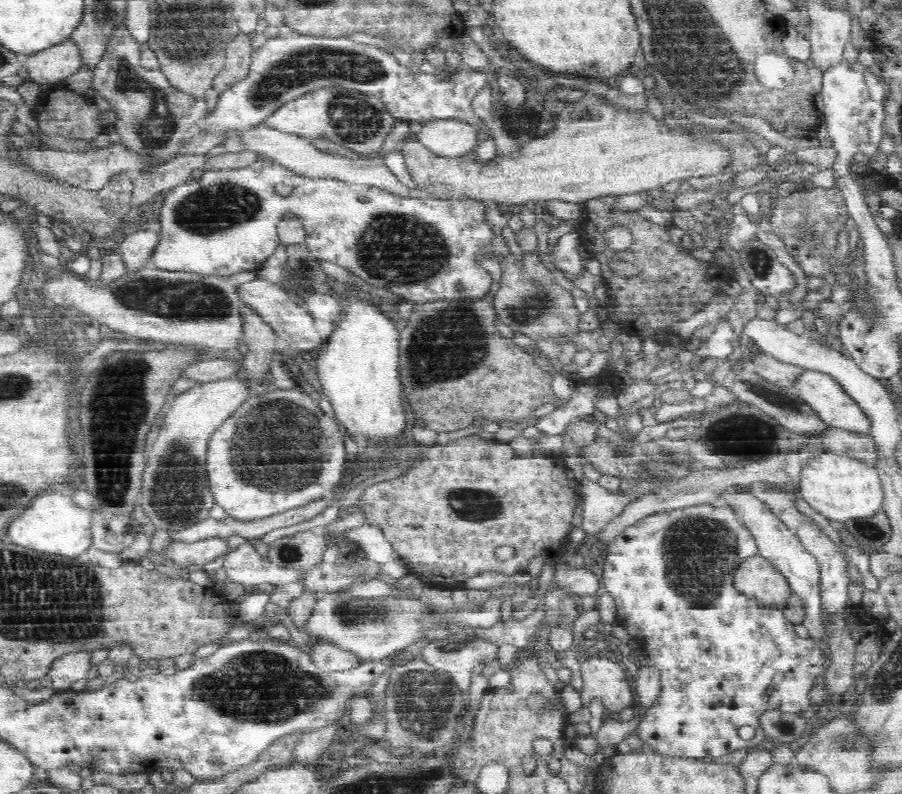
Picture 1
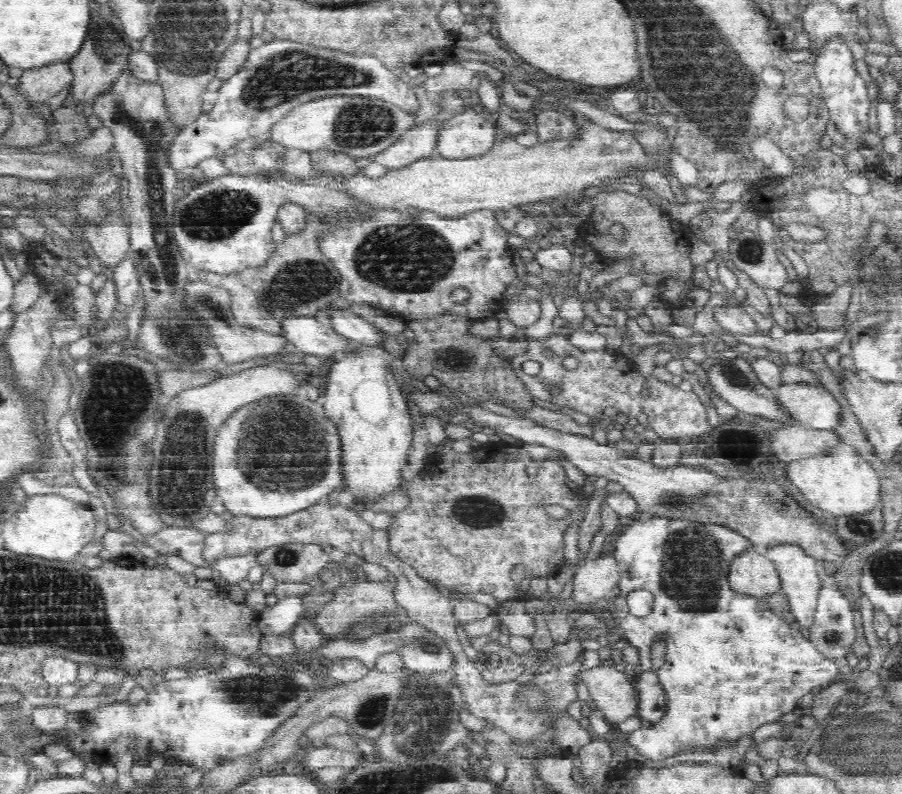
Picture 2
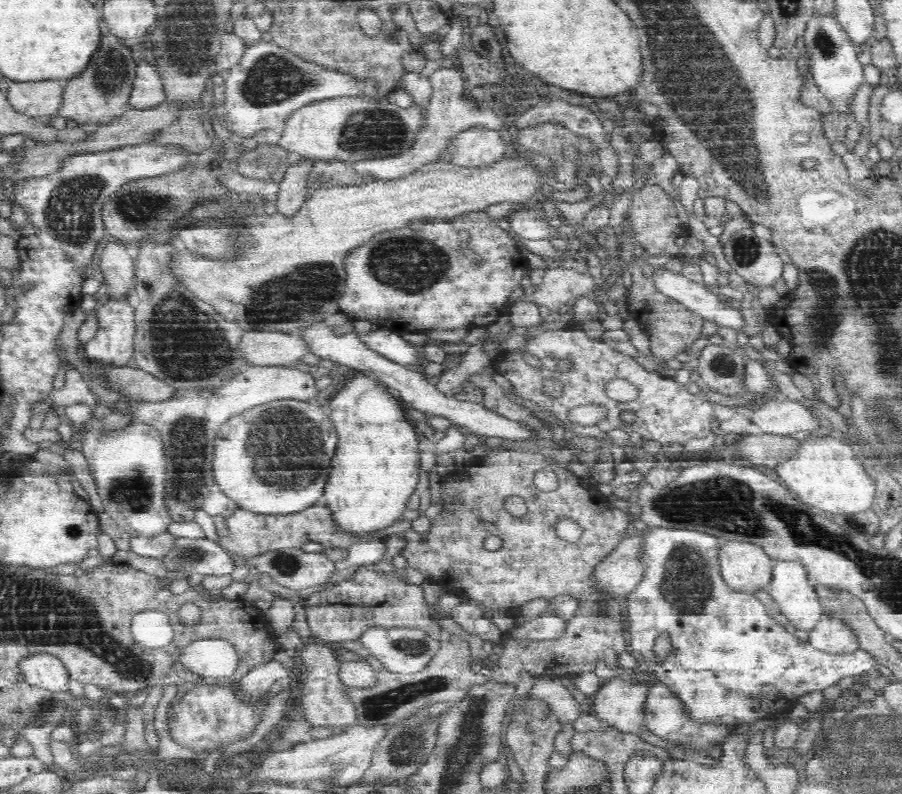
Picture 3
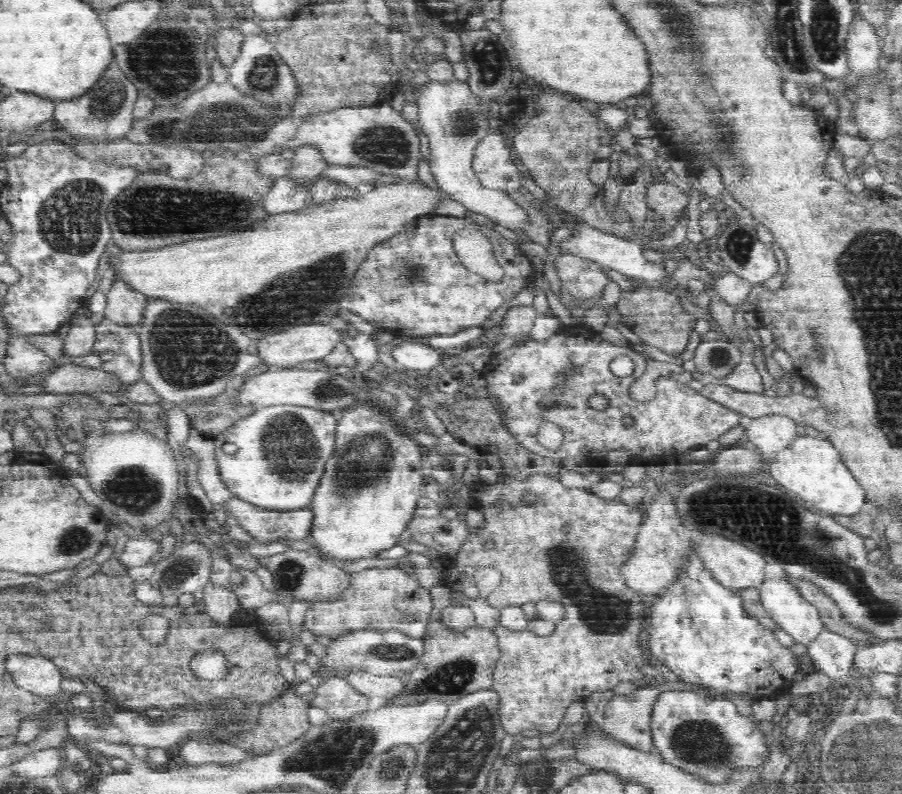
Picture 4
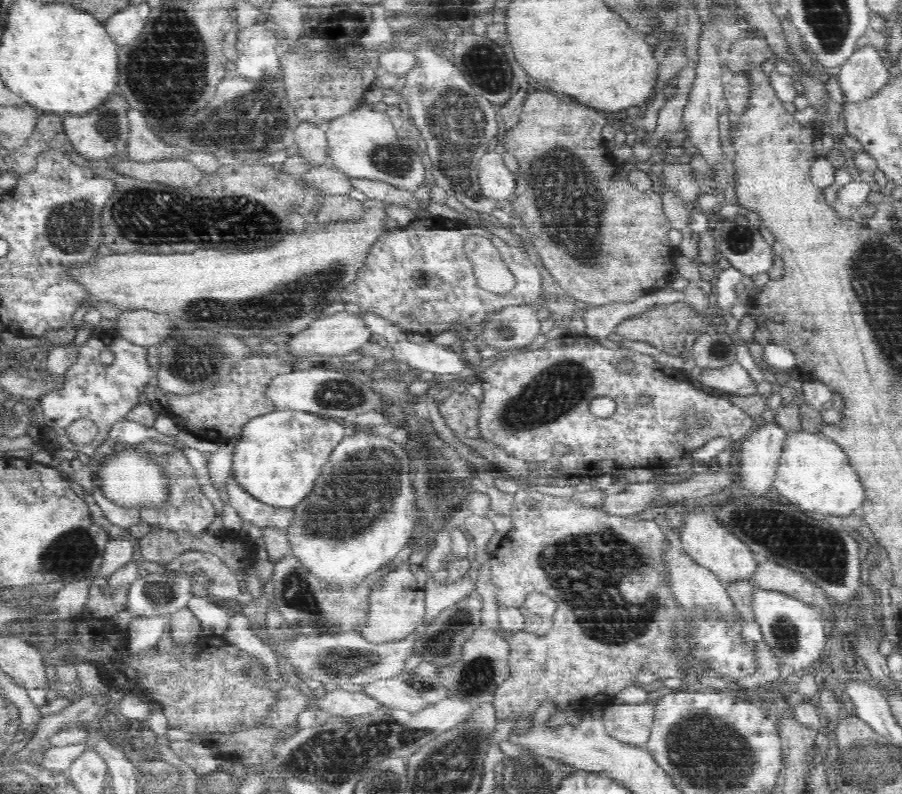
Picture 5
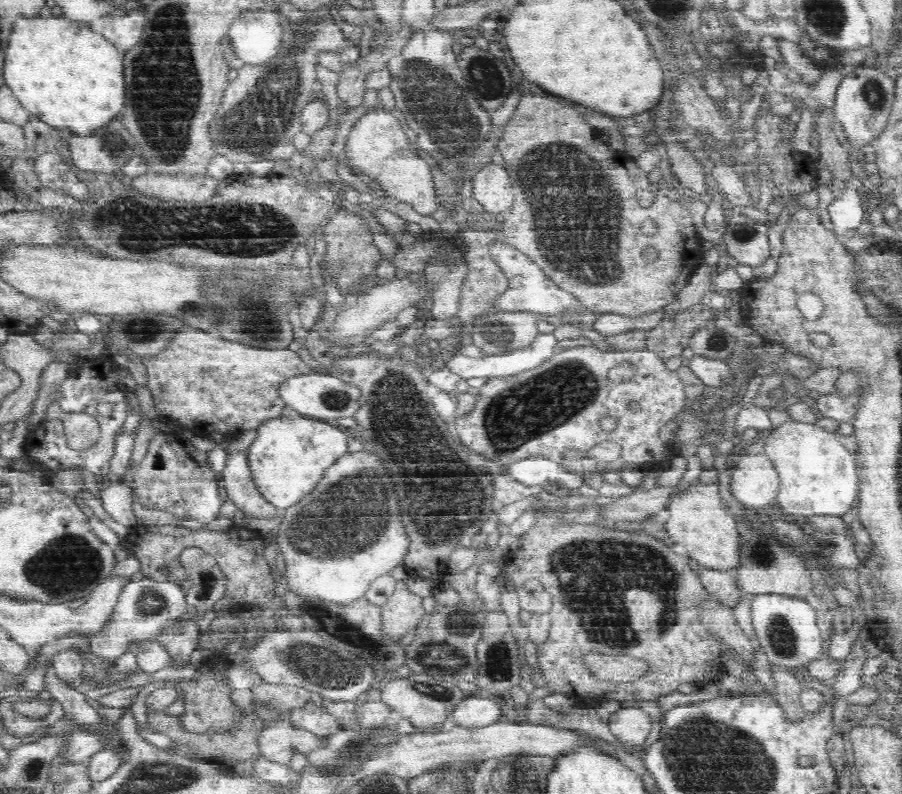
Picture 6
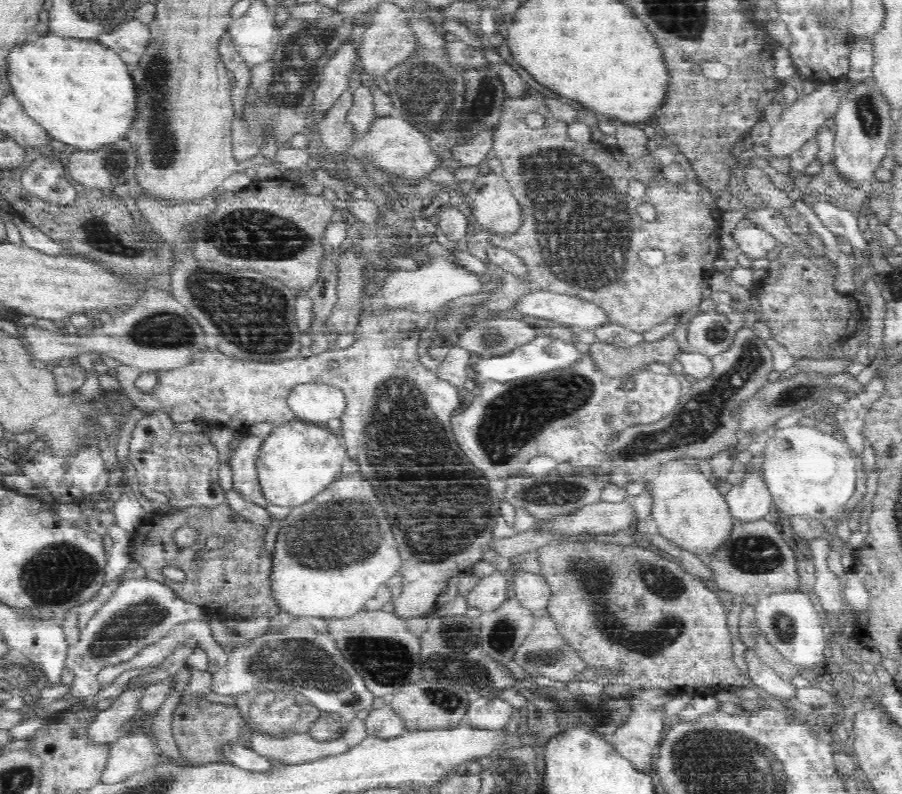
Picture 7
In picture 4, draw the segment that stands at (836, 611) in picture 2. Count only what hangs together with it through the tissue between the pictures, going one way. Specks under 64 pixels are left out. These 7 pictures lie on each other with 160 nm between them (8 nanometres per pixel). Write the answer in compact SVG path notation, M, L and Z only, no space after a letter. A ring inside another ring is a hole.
M830 626L825 627L807 646L812 660L822 668L824 674L837 683L847 684L851 690L861 690L858 677L849 670L857 649L854 641L832 632Z

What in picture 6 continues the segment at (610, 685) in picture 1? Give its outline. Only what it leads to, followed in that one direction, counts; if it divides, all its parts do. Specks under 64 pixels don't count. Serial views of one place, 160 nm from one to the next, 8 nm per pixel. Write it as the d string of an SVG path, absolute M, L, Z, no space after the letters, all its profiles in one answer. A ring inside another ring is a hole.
M639 707L618 708L607 725L612 736L626 747L639 747L648 740L653 720Z

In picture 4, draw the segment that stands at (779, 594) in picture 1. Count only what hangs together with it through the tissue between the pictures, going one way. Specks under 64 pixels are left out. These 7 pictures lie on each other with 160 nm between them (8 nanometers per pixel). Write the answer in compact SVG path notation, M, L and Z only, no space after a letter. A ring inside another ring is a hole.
M701 532L701 537L696 540L696 553L703 560L704 566L711 570L712 576L726 588L740 591L750 587L757 587L765 581L764 569L767 564L766 560L760 554L750 550L750 548L746 548L739 542L732 542L732 540L723 536Z

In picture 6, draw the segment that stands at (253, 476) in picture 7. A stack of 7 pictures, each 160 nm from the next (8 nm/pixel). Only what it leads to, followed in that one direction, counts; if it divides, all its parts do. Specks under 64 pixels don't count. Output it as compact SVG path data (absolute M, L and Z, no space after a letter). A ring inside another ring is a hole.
M246 452L228 454L222 473L226 497L246 516L268 519L281 516L283 511L270 504L257 490L252 474L249 474Z

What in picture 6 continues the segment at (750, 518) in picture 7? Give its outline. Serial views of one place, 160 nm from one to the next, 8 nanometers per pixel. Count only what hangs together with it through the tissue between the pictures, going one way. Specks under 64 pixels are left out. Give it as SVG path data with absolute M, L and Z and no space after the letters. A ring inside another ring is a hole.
M742 453L732 468L732 496L746 508L762 508L774 504L780 481L770 457L766 453Z

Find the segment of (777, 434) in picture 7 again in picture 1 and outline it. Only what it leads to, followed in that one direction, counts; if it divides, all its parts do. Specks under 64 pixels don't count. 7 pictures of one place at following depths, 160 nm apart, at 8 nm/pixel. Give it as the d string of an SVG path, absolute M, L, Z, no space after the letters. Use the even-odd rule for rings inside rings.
M828 451L811 460L802 469L799 487L802 498L833 525L840 526L852 519L865 519L883 510L885 496L877 468L834 452Z

